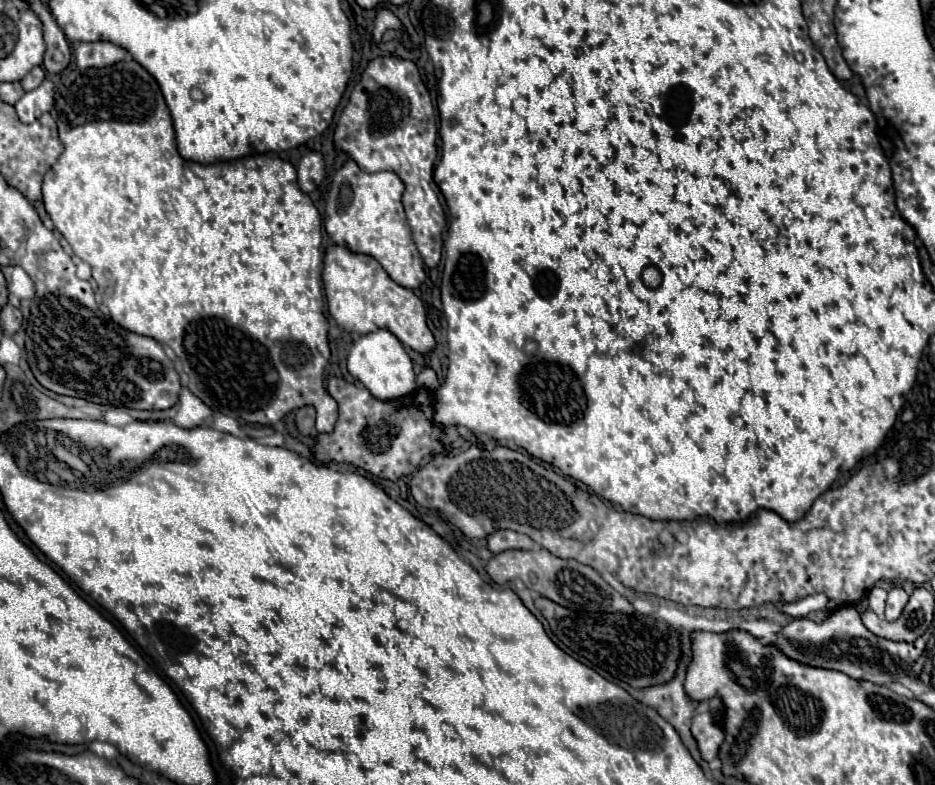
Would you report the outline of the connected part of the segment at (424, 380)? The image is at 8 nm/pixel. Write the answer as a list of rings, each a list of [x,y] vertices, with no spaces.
[[[426,367],[426,369],[418,375],[418,387],[424,387],[424,389],[428,389],[428,391],[436,391],[438,385],[440,385],[440,383],[438,383],[438,377],[436,377],[434,369]]]

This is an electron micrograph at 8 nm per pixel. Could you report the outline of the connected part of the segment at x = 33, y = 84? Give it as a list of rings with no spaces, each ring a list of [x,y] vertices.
[[[34,67],[20,83],[22,83],[24,91],[30,91],[30,89],[36,89],[42,81],[44,81],[44,69],[42,67]]]

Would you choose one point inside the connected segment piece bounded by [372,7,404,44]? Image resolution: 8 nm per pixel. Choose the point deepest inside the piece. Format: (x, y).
(385, 19)

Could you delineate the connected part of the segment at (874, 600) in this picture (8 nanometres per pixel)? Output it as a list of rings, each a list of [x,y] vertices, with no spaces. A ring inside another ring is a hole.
[[[872,587],[868,591],[868,601],[870,601],[870,609],[878,615],[884,617],[884,601],[886,601],[886,591],[882,587]]]

